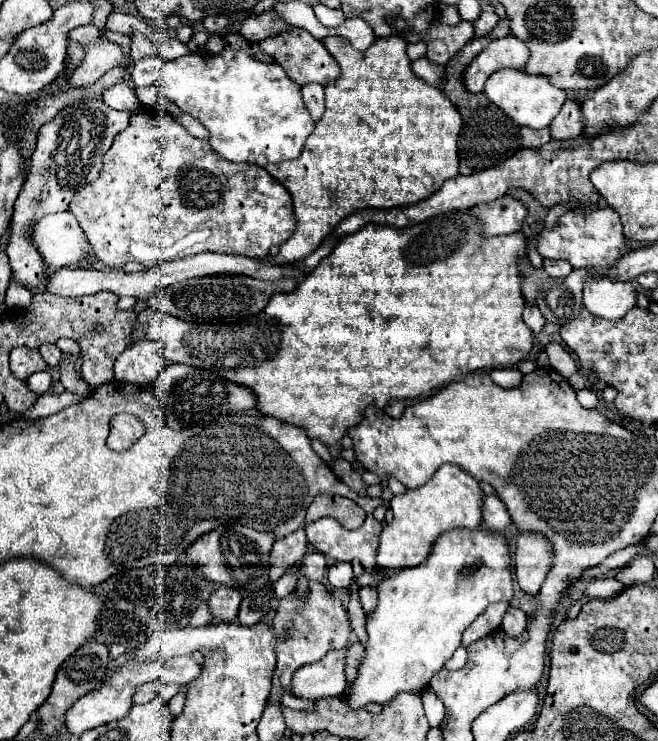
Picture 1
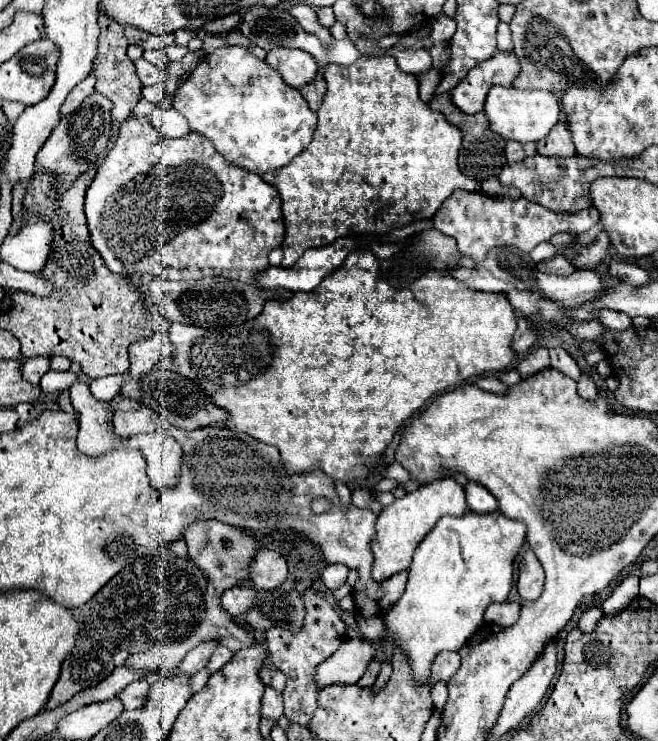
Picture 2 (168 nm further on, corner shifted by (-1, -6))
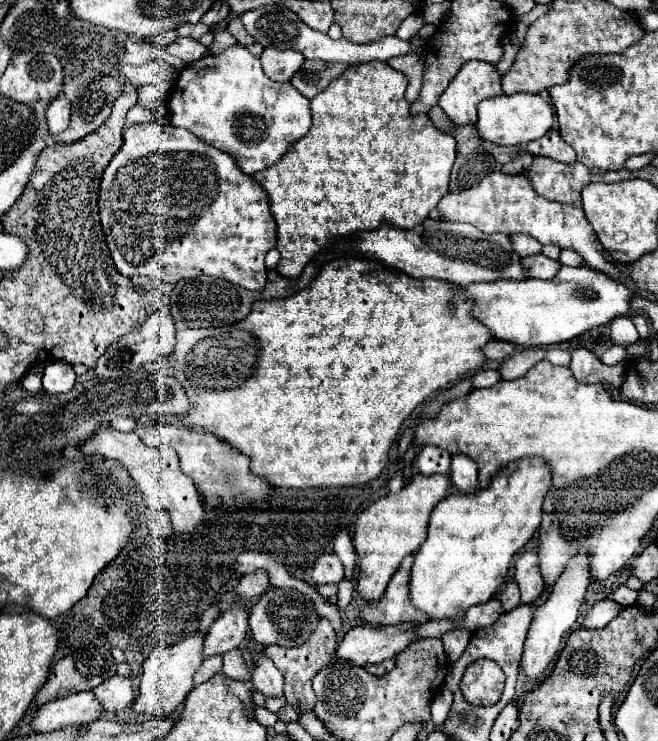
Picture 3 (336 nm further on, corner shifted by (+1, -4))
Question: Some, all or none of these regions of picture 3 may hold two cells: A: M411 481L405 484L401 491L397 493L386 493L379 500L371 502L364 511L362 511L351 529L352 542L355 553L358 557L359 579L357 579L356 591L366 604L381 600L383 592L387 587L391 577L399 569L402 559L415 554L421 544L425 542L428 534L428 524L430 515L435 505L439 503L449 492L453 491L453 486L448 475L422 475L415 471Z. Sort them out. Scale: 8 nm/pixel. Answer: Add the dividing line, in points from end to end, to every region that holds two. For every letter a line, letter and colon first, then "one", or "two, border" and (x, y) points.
A: one

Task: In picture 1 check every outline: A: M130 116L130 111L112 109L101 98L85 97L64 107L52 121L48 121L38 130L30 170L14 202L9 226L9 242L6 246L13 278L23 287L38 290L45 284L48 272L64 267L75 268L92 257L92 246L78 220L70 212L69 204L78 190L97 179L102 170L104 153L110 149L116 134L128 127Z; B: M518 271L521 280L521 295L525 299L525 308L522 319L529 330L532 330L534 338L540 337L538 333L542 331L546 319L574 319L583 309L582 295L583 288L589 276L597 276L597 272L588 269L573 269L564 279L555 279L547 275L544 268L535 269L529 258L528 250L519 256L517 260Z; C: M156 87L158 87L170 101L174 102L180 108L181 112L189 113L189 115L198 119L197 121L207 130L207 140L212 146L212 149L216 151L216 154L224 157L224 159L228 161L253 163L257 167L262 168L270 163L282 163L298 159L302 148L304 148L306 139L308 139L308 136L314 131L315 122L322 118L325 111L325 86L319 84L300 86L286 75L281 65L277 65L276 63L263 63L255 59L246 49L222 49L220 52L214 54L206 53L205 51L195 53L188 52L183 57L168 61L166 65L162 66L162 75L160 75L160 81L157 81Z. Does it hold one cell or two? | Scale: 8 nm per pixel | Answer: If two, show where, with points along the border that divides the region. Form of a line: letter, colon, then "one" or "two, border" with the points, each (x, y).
A: two, border (68, 210), (59, 210), (46, 214), (32, 226), (29, 236), (31, 243), (50, 270)
B: two, border (525, 304), (532, 303), (545, 320)
C: two, border (301, 86), (300, 93), (303, 103), (314, 122)

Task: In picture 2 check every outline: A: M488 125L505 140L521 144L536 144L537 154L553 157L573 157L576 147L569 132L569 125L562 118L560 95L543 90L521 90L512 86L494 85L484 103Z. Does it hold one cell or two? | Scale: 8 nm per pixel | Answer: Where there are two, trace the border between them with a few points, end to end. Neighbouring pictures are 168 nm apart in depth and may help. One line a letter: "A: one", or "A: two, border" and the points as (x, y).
A: two, border (562, 118), (545, 136), (535, 143)

